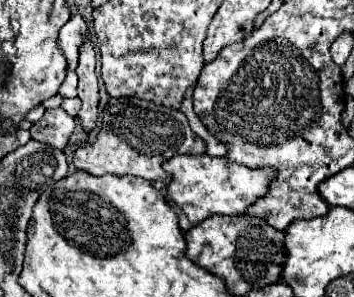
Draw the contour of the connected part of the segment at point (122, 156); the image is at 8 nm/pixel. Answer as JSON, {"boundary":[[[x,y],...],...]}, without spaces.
{"boundary":[[[120,97],[110,99],[106,109],[102,111],[102,129],[94,145],[86,145],[76,149],[74,165],[90,175],[134,175],[146,181],[164,181],[170,177],[162,169],[162,163],[178,153],[188,155],[204,155],[206,143],[196,137],[188,125],[184,113],[172,107],[154,105],[136,97]]]}

